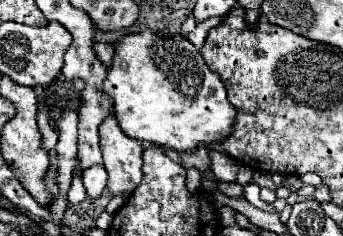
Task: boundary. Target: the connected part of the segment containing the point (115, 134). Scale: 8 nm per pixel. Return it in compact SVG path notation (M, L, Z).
M114 115L100 125L100 149L108 171L108 191L112 195L132 195L142 179L142 143L124 135Z

